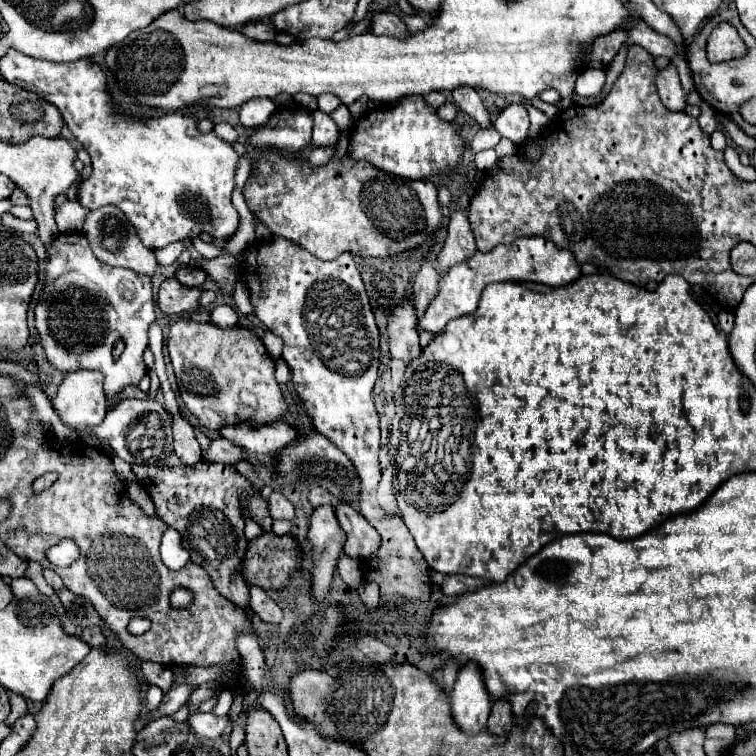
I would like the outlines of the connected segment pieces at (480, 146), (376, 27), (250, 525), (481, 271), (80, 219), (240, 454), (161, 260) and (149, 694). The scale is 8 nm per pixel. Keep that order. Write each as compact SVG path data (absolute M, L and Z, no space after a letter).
M490 126L490 130L478 130L474 140L470 142L470 152L476 154L480 150L486 150L486 148L494 148L498 142L500 142L500 134Z
M376 12L372 18L372 24L370 24L370 30L374 34L388 34L388 36L396 36L396 38L404 38L408 34L404 22L390 12Z
M246 512L243 513L245 520L244 535L247 541L250 541L263 533L263 530L257 525Z
M534 236L534 238L516 238L512 244L500 244L492 252L476 252L468 262L456 264L450 268L448 278L440 280L440 288L436 298L430 302L424 316L418 320L418 326L422 330L430 330L434 334L442 332L446 324L454 318L460 318L464 314L474 314L478 308L478 300L482 290L490 282L540 282L548 286L564 286L580 278L580 264L568 250L560 250L546 238Z
M66 202L56 210L56 224L60 232L80 232L82 224L88 216L88 208L84 208L80 202Z
M226 438L212 440L210 448L202 452L202 458L208 462L222 462L222 464L236 464L240 460L246 460L244 448L240 448L236 442L230 442Z
M176 242L176 244L168 244L168 246L160 248L160 250L156 250L156 260L158 260L158 264L160 264L160 266L168 266L168 264L174 264L174 262L178 260L178 256L182 254L182 250L184 250L182 242Z
M150 685L146 691L147 707L153 711L159 707L162 702L163 692L155 685Z

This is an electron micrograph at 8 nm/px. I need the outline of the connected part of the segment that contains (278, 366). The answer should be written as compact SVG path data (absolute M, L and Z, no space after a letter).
M282 358L275 360L275 377L279 384L285 384L290 378L290 368Z

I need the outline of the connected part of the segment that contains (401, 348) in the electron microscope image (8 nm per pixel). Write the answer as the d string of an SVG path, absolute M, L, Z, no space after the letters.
M410 300L396 306L388 322L388 338L390 338L390 356L410 364L420 356L418 328L416 328L416 310Z

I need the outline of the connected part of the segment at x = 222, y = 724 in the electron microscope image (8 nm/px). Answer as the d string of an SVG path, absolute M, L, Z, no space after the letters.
M212 712L208 714L192 714L188 716L188 722L192 726L192 732L198 736L198 738L206 738L206 740L214 740L214 738L220 738L224 734L224 730L228 728L230 724L230 714L226 716L216 716Z

